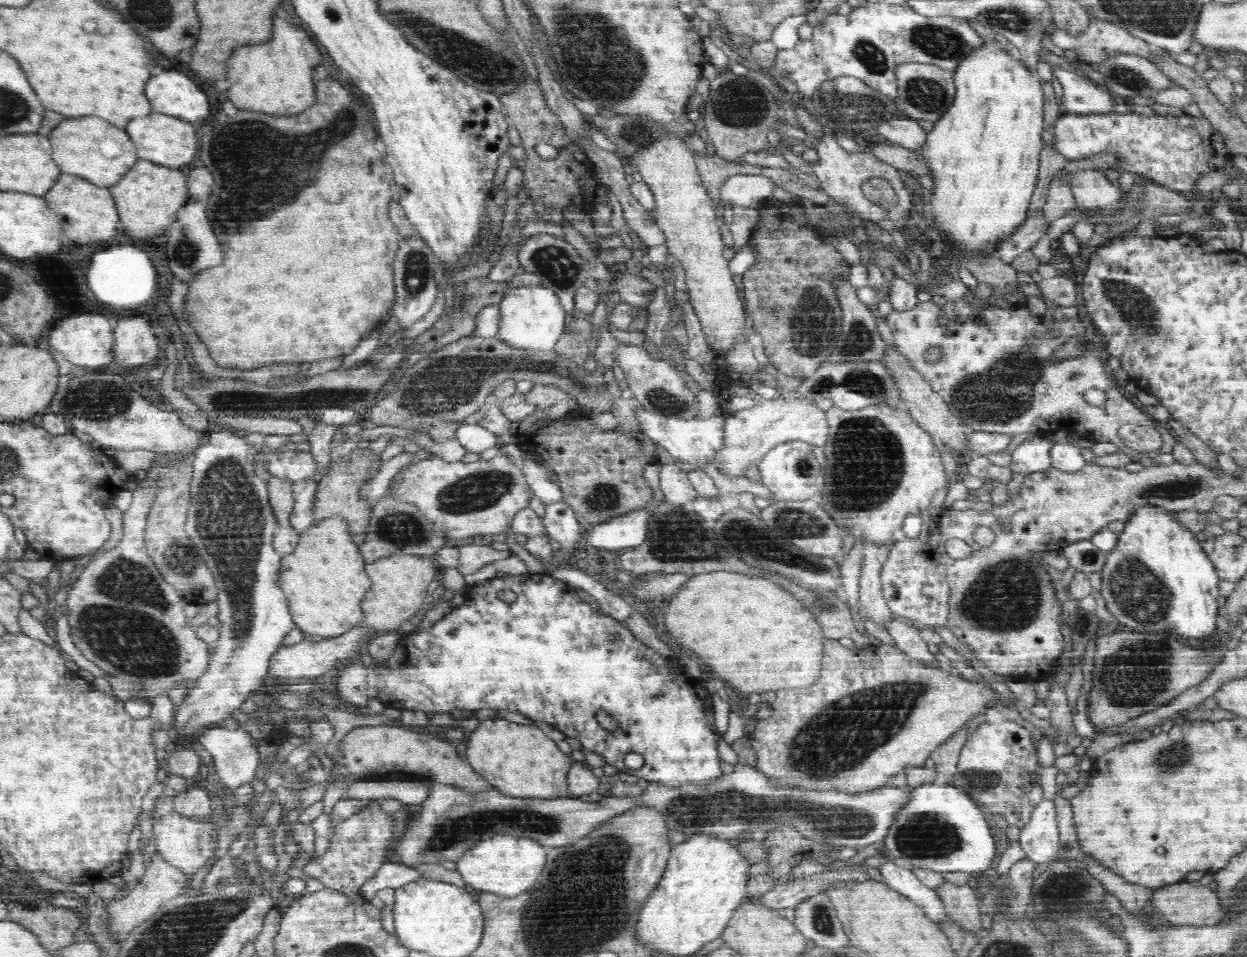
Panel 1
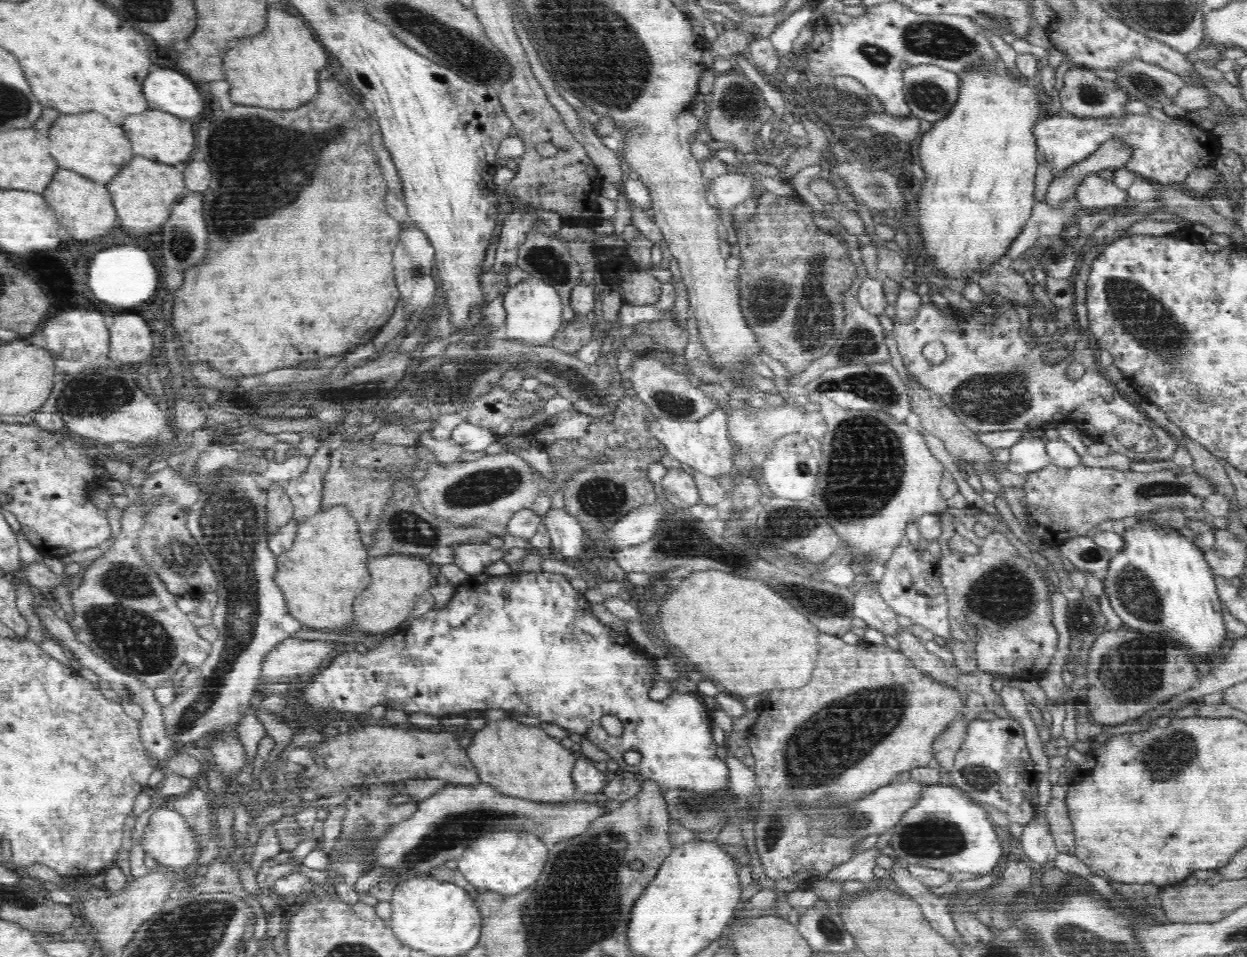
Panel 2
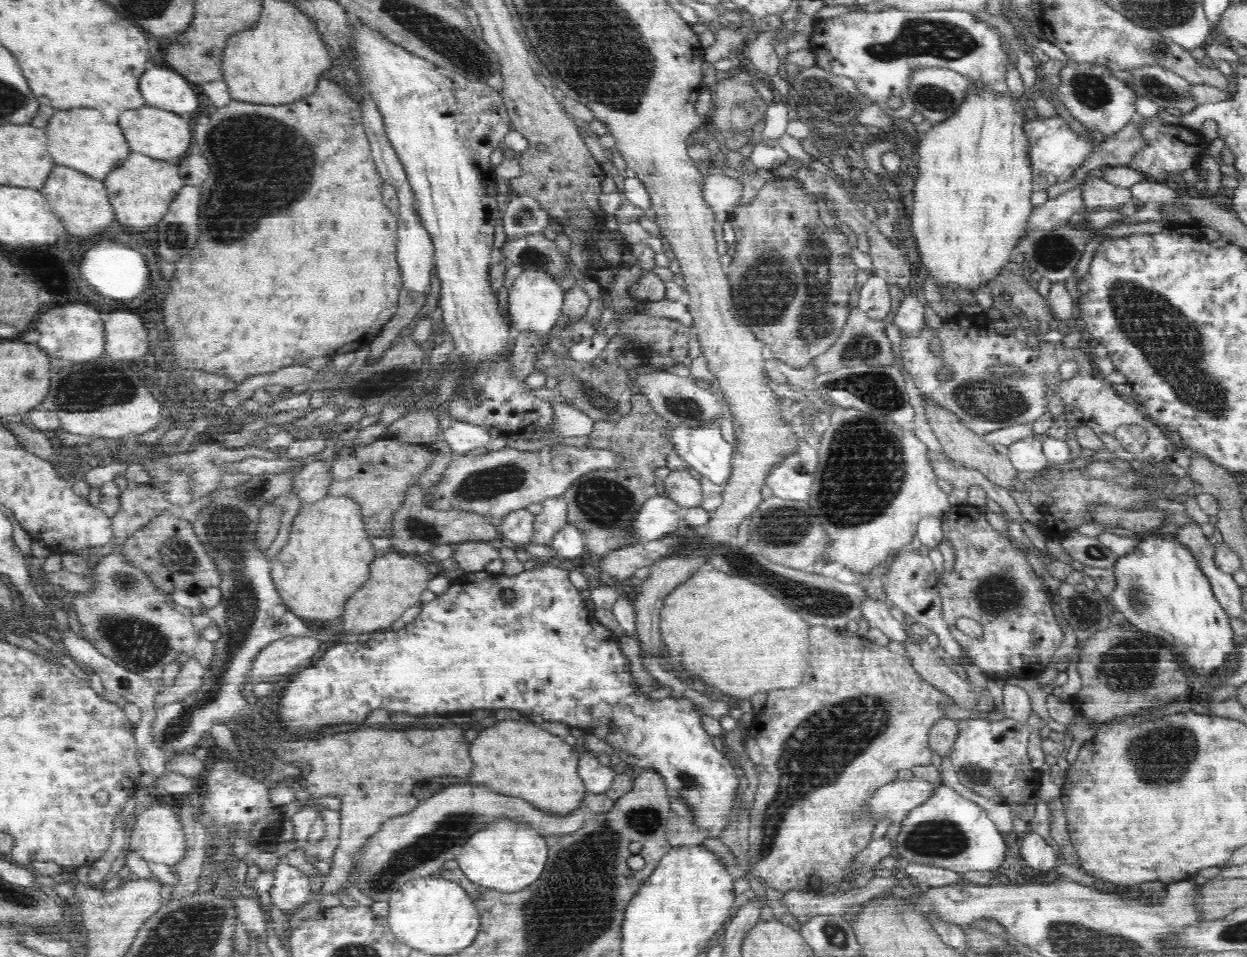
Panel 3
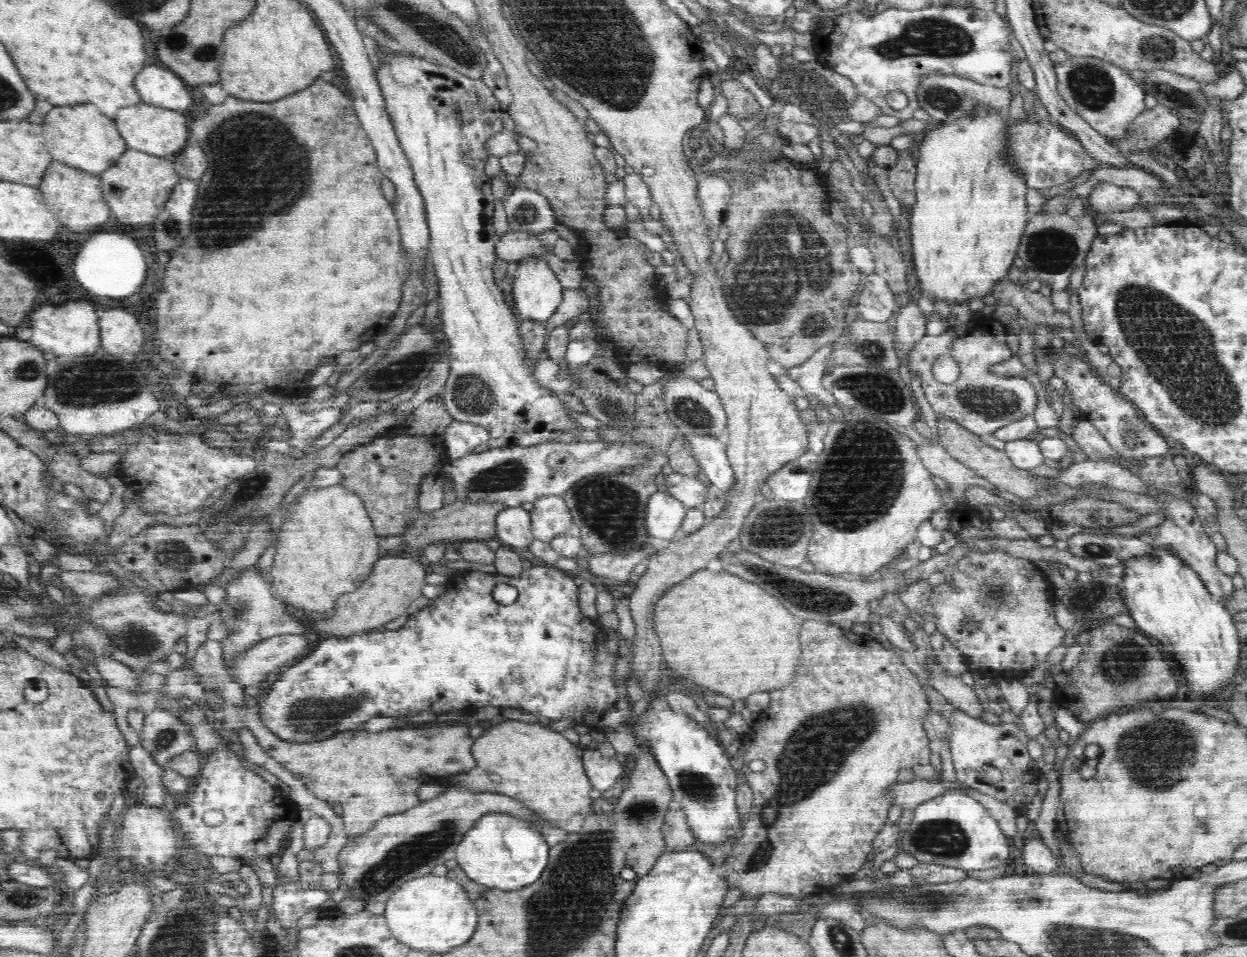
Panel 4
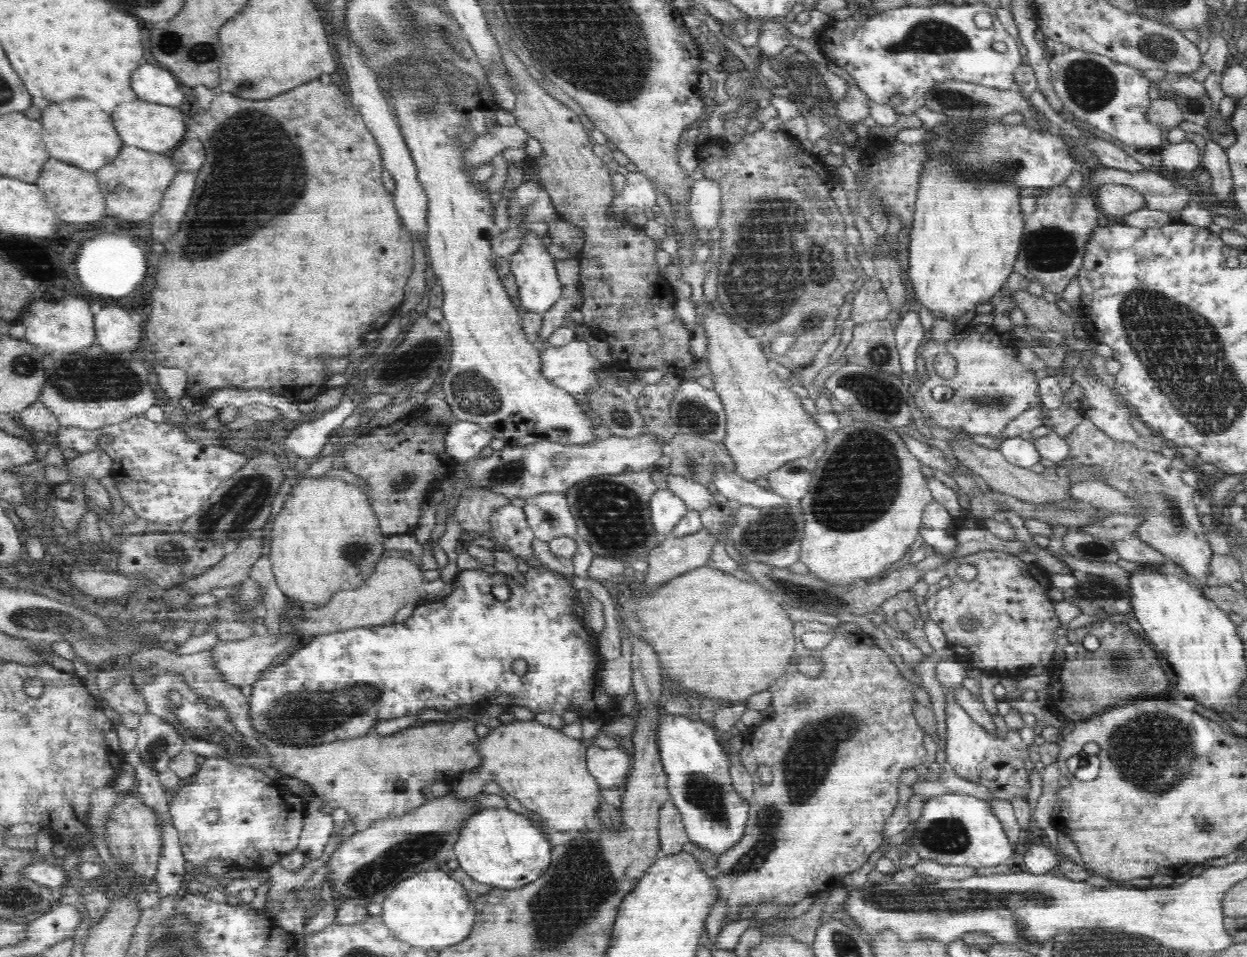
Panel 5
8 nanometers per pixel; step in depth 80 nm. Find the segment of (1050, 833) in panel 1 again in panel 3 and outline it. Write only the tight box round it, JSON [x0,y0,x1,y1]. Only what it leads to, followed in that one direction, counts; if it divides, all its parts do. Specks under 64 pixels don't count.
[1020,828,1056,874]

